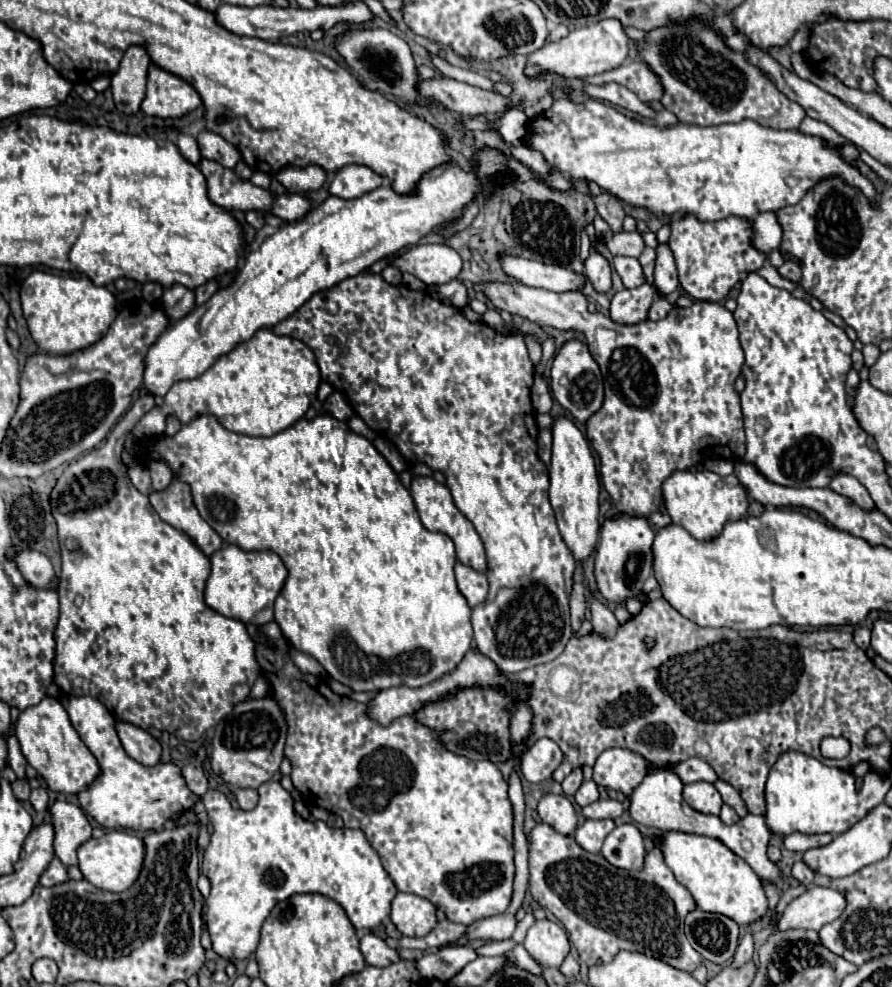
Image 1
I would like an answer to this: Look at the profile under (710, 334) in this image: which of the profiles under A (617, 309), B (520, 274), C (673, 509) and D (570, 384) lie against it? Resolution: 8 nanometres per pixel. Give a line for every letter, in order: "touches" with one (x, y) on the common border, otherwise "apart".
A: touches (625, 323)
B: touches (544, 288)
C: touches (668, 476)
D: touches (602, 379)

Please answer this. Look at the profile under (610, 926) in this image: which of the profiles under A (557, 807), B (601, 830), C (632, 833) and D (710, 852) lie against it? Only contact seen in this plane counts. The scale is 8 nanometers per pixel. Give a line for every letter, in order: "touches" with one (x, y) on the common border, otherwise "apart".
A: touches (556, 830)
B: touches (582, 847)
C: touches (622, 868)
D: touches (674, 874)

